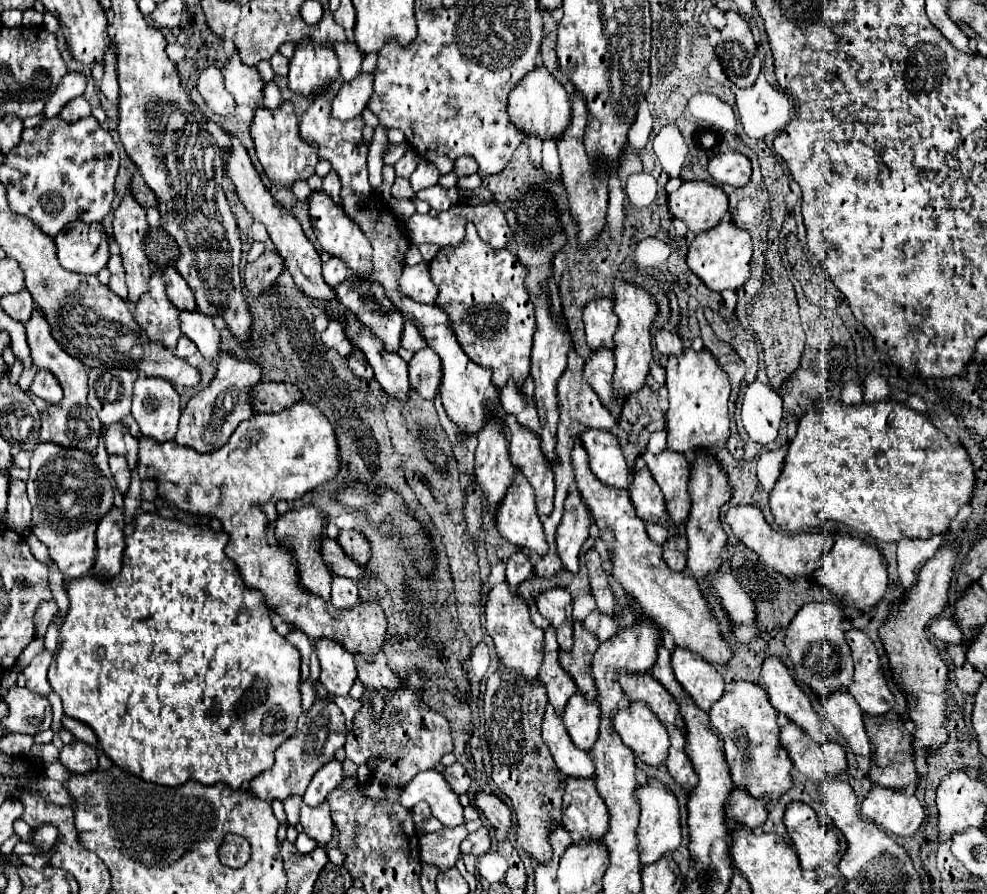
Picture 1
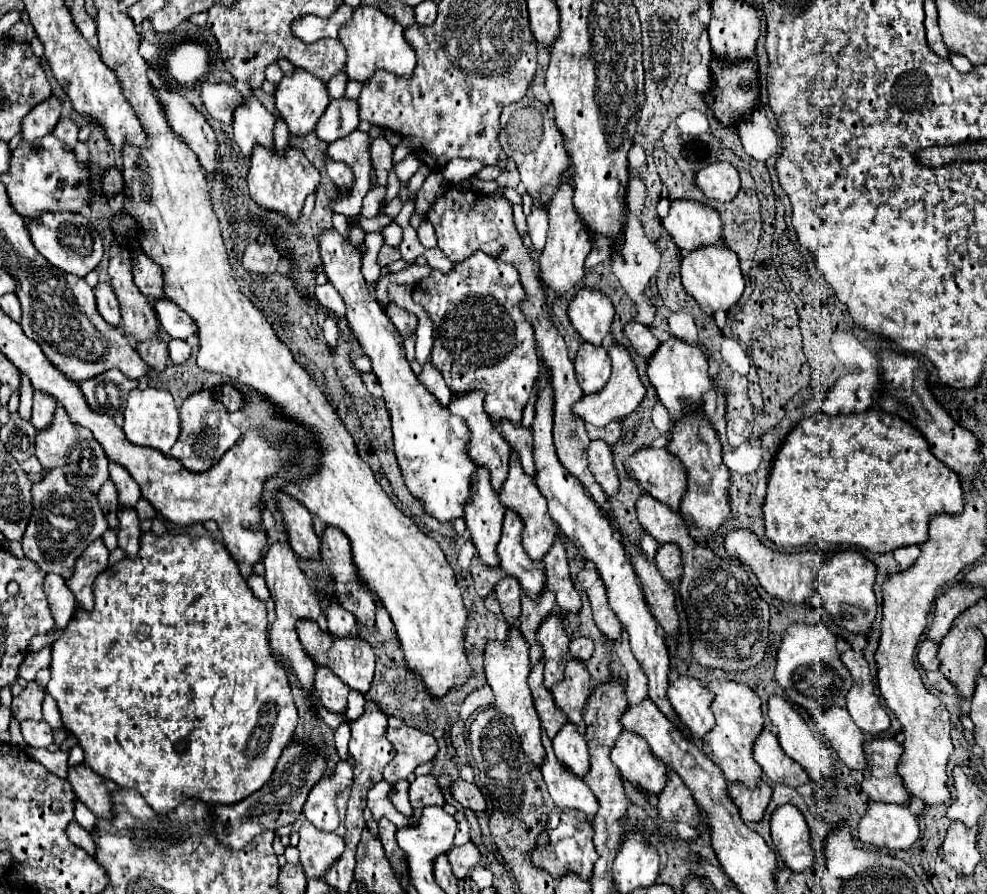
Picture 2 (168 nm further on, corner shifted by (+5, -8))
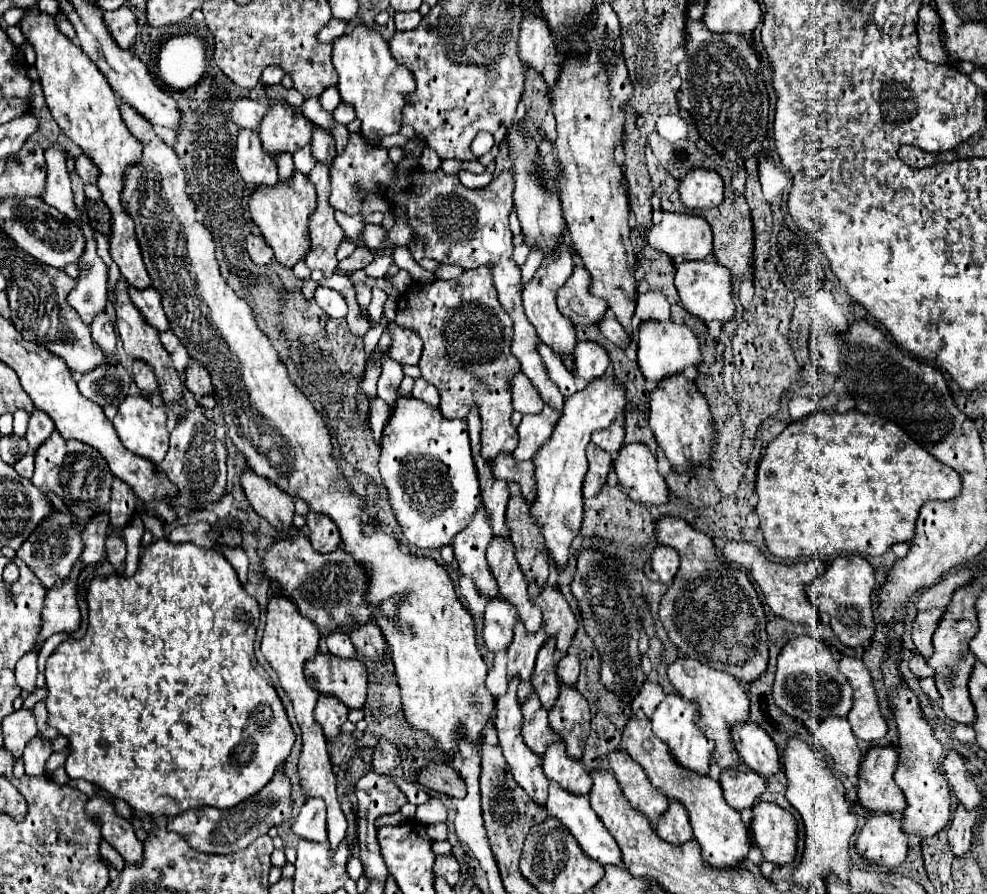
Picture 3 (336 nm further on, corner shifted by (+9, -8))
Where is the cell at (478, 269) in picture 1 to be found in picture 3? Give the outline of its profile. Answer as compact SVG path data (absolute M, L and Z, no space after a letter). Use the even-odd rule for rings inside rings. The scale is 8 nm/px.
M482 265L470 271L464 271L454 281L432 281L430 285L424 283L410 283L408 289L398 299L398 313L394 319L398 325L418 331L418 335L424 341L424 351L420 357L420 371L426 381L438 387L440 391L440 413L448 419L464 419L470 405L476 403L480 409L482 419L482 457L486 461L492 461L500 451L512 453L518 443L518 431L512 427L510 417L514 413L512 407L512 377L522 371L518 367L518 359L514 359L510 351L510 343L514 337L512 331L512 319L502 311L498 303L498 293L492 285L490 267Z

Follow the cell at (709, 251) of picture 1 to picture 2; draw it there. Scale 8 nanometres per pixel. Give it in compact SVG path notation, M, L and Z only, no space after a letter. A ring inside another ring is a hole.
M724 243L696 249L688 257L684 257L680 273L682 273L682 285L686 293L694 297L700 307L710 307L712 311L718 311L718 309L730 311L742 297L744 277L740 271L740 263L738 263L738 257L724 247Z

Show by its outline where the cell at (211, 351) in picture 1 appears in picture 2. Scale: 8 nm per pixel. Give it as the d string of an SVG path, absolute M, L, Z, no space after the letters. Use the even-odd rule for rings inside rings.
M156 299L154 311L160 319L162 329L176 339L188 339L194 335L194 323L190 323L190 317L170 299Z

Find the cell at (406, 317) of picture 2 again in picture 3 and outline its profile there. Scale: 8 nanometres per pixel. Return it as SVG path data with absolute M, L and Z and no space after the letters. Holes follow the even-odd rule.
M394 321L388 323L388 333L392 337L388 355L402 365L416 365L422 355L420 335L414 335L414 331L406 331L406 327L398 327Z

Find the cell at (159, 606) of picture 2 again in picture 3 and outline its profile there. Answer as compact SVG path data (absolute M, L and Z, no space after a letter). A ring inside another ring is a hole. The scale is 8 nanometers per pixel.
M156 539L154 543L150 543L148 547L144 547L142 555L140 555L140 565L138 565L138 571L132 575L132 577L114 577L114 575L108 575L108 577L94 577L90 581L90 587L88 587L88 631L82 639L68 639L68 641L62 641L54 651L52 655L48 657L46 661L46 687L48 687L48 699L46 699L46 707L48 707L48 725L58 729L60 735L68 737L70 739L70 747L72 747L72 753L68 755L64 767L66 767L66 773L70 779L86 779L102 789L106 789L108 793L112 793L112 797L118 797L118 799L124 799L134 811L138 813L144 813L144 815L166 815L166 817L176 817L178 813L186 811L186 809L192 809L192 807L204 807L204 805L210 805L210 807L218 807L218 809L230 809L230 807L236 807L240 801L252 797L254 793L258 793L276 773L276 769L286 761L292 745L294 745L294 729L288 721L288 715L286 715L286 709L274 689L274 683L270 681L270 675L264 671L264 667L260 667L256 663L256 657L254 657L254 637L256 637L256 629L258 629L258 623L260 623L260 607L256 603L254 597L250 597L242 583L238 581L238 575L234 571L234 567L224 559L224 555L218 551L218 549L204 549L204 547L198 547L194 543L172 543L168 539Z

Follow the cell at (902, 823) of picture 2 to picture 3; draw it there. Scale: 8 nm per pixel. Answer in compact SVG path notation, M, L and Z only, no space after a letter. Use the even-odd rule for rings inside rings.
M876 813L866 819L854 847L868 861L896 867L906 859L908 835L902 831L902 821L898 817Z

